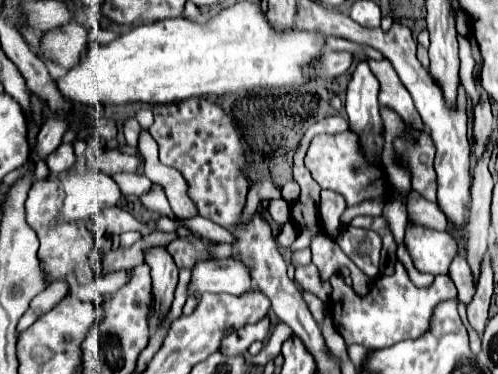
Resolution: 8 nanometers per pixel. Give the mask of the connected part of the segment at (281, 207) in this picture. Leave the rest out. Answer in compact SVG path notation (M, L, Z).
M283 199L270 200L267 211L279 225L284 225L289 220L290 208Z

